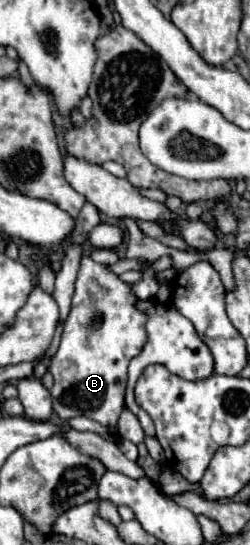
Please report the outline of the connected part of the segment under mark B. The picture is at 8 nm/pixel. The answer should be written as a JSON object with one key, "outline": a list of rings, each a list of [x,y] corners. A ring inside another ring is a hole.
{"outline":[[[83,256],[75,282],[71,314],[65,322],[61,344],[51,360],[49,372],[55,378],[51,388],[53,412],[61,418],[89,416],[103,426],[115,426],[125,408],[127,366],[145,344],[145,314],[135,308],[129,284],[121,282],[107,266]]]}

